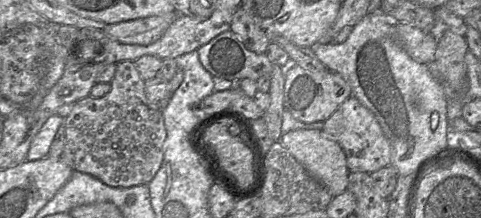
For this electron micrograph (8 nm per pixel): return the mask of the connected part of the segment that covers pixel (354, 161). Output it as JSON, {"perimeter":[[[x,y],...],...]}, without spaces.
{"perimeter":[[[350,96],[324,122],[323,131],[341,146],[349,171],[372,173],[391,165],[391,146],[376,116]]]}

